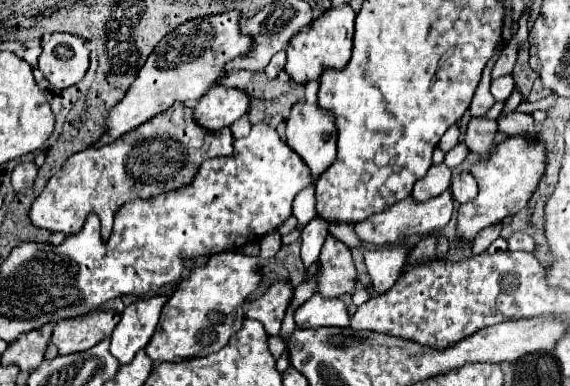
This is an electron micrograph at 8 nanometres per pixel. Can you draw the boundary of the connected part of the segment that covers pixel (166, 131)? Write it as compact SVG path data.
M171 105L167 113L155 115L151 121L125 133L117 141L101 149L83 149L71 155L63 167L49 179L41 195L31 203L31 225L47 231L75 235L83 227L89 213L101 219L101 237L107 241L117 209L131 199L151 199L161 193L189 185L203 161L213 157L229 157L233 153L233 135L229 127L207 131L199 127L189 107Z

